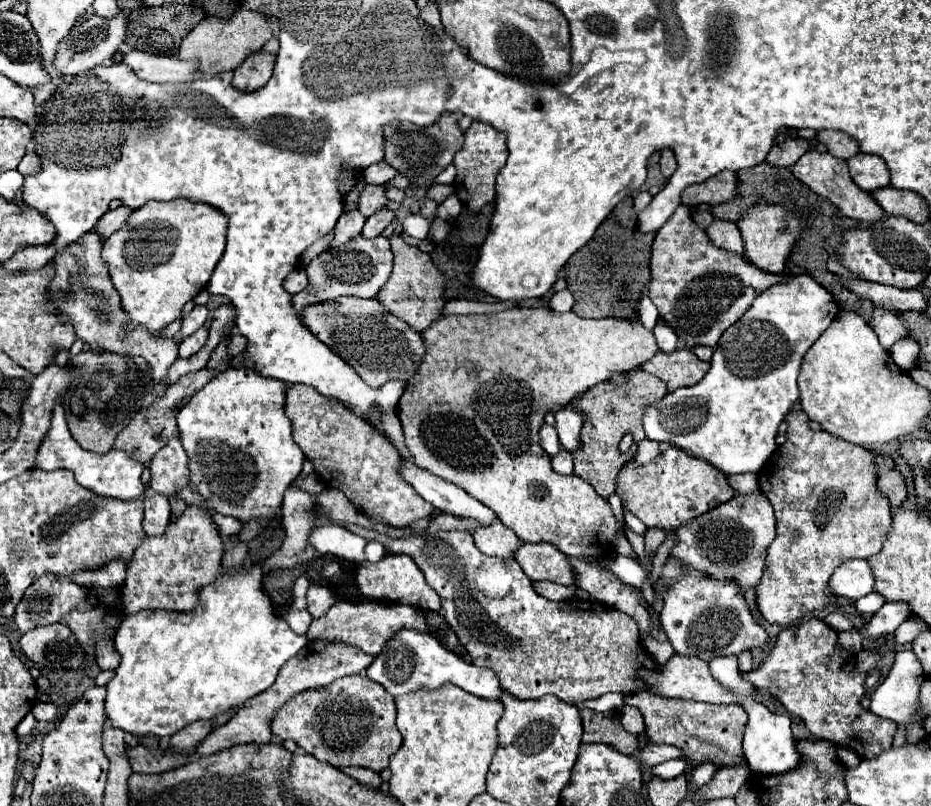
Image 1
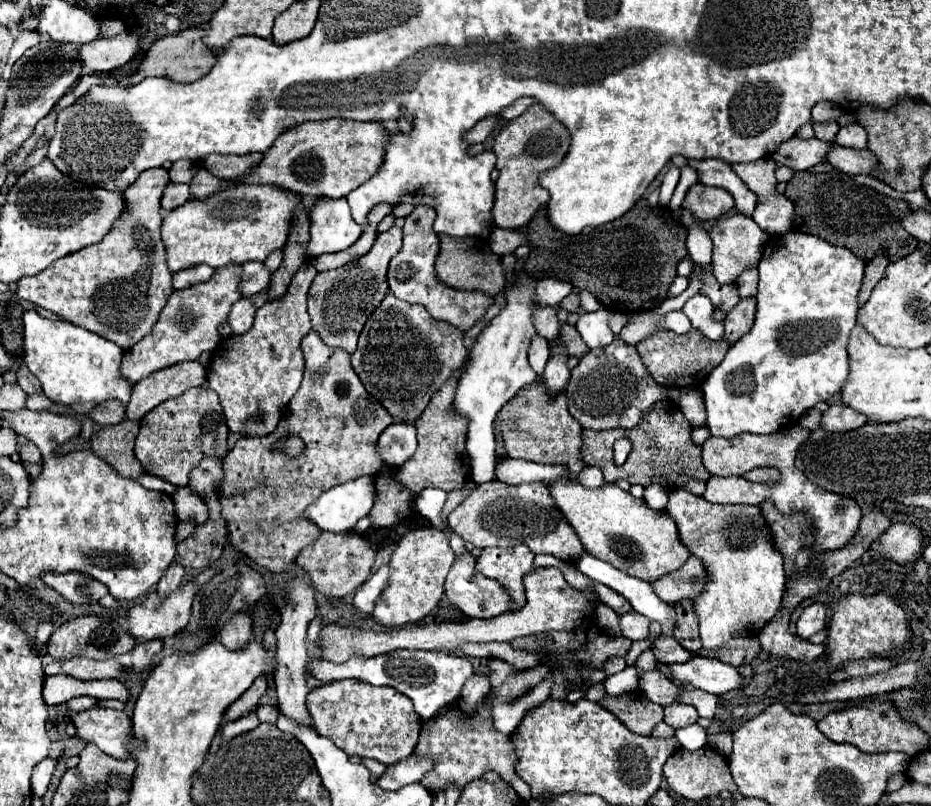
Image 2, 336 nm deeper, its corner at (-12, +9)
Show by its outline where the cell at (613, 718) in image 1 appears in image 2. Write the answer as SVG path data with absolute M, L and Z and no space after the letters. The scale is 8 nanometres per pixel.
M641 690L619 698L605 696L599 704L613 712L631 732L641 736L651 736L653 726L663 720L663 706L653 704Z

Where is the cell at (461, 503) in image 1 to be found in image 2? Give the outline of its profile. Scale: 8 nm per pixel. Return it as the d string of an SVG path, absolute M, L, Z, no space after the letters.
M393 422L389 428L383 430L377 442L377 450L381 460L389 466L401 466L407 462L415 450L417 450L417 438L415 438L415 426L411 424L399 424Z

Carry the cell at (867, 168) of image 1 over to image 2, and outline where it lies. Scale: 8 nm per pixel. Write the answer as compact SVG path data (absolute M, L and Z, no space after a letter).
M857 122L845 124L839 128L835 142L839 146L845 146L845 148L867 148L867 132Z

